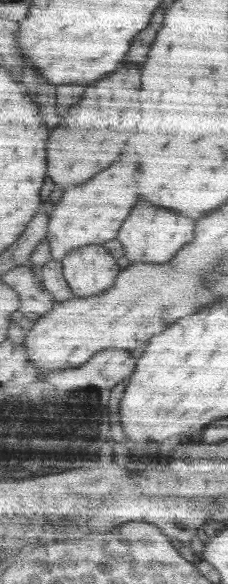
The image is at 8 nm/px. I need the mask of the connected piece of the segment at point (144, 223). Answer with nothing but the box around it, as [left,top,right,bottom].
[117,202,197,264]

